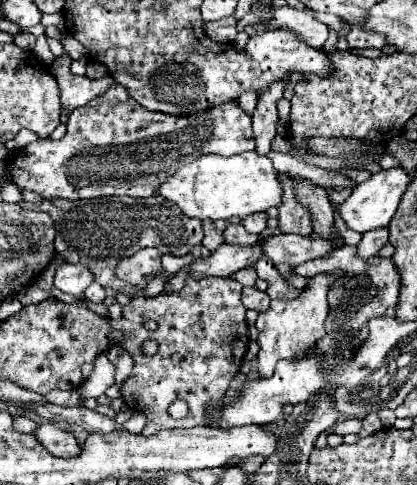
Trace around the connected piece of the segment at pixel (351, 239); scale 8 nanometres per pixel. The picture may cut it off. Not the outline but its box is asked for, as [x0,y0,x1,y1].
[335,214,362,246]

